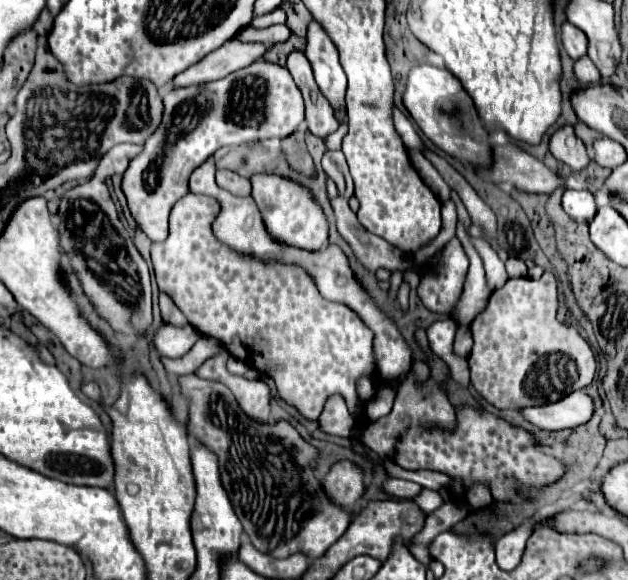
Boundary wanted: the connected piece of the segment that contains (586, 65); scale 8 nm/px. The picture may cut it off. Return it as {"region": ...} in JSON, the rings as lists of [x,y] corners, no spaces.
{"region":[[[587,55],[575,61],[575,75],[577,75],[577,79],[579,79],[581,83],[585,83],[585,85],[589,85],[589,83],[599,83],[599,81],[601,81],[601,75],[599,75],[597,67],[593,65],[593,61],[591,61]]]}

